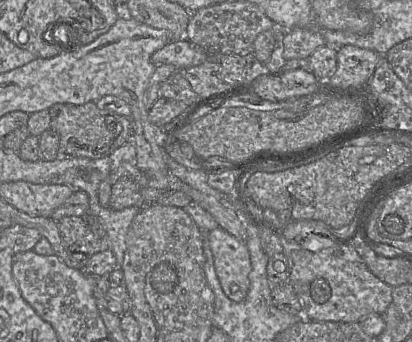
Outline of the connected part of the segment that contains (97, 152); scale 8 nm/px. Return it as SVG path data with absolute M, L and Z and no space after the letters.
M95 102L81 105L54 104L49 109L51 128L60 138L61 155L91 159L107 158L117 148L133 141L133 122L130 117L102 110Z

